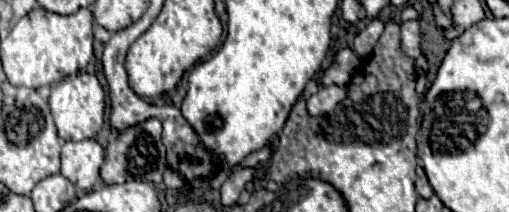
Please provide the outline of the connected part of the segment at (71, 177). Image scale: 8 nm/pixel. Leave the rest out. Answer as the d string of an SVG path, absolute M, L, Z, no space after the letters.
M95 138L65 142L61 150L61 174L81 190L91 190L103 164L103 146Z

